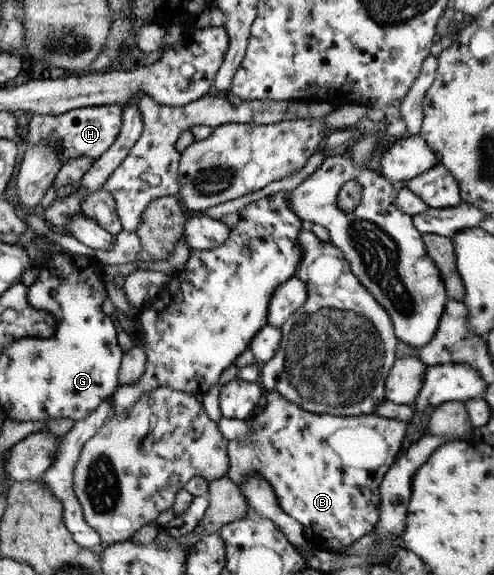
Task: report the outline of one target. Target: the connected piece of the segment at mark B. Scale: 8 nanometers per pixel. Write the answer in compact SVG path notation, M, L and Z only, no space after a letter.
M277 391L265 392L267 403L257 417L249 418L251 429L245 439L228 441L228 475L237 479L255 471L271 483L279 507L299 521L306 542L316 551L345 553L345 548L355 540L368 538L379 523L379 484L383 476L403 453L403 438L409 422L379 415L333 416L304 411L299 405L279 395Z

